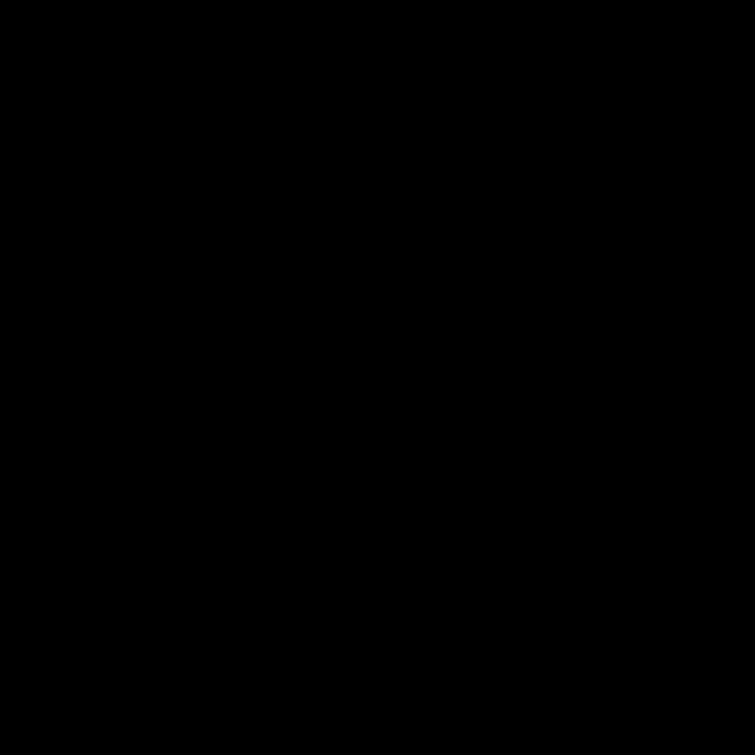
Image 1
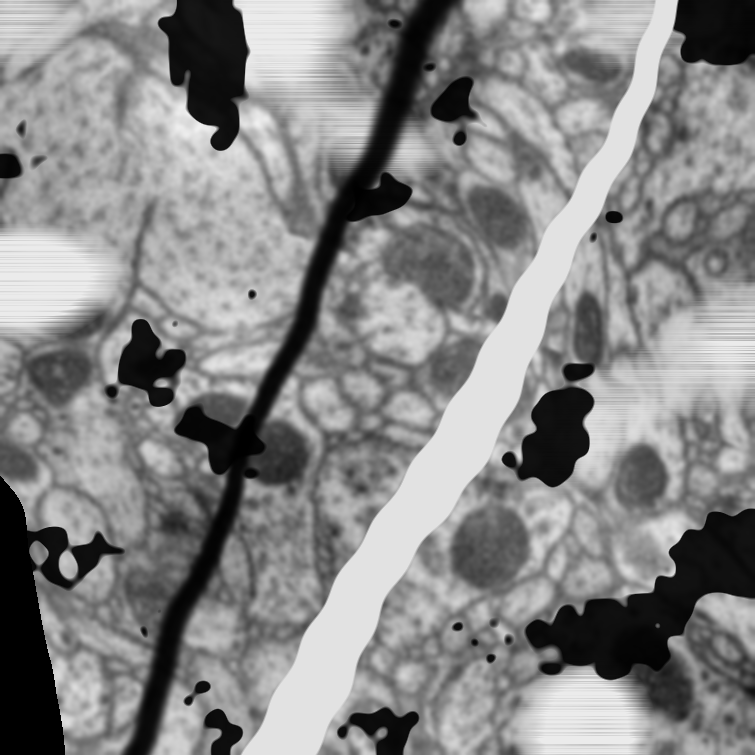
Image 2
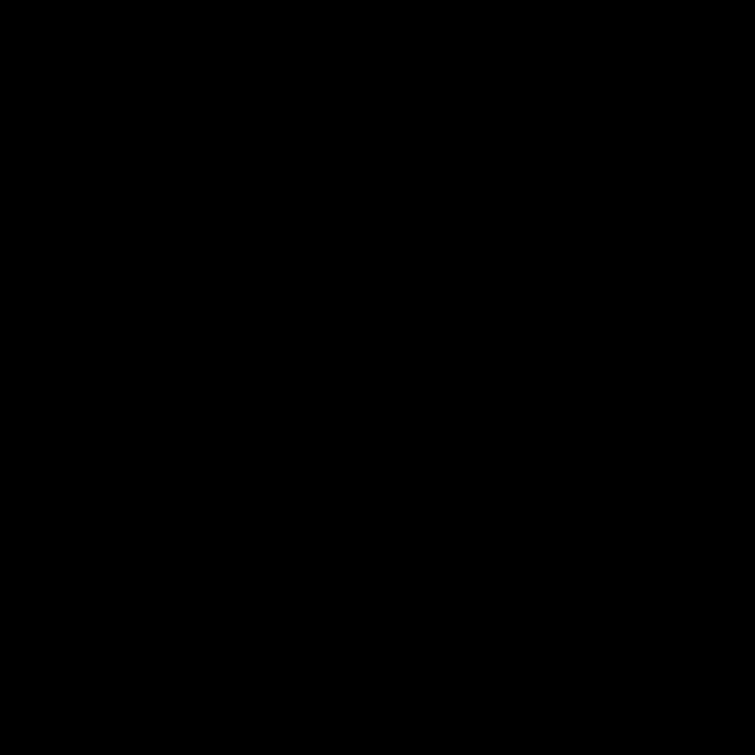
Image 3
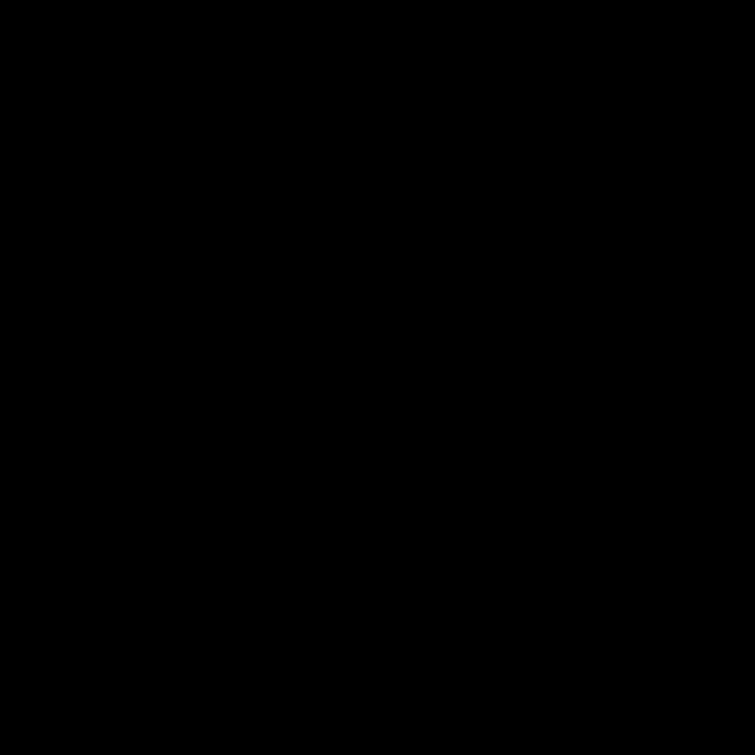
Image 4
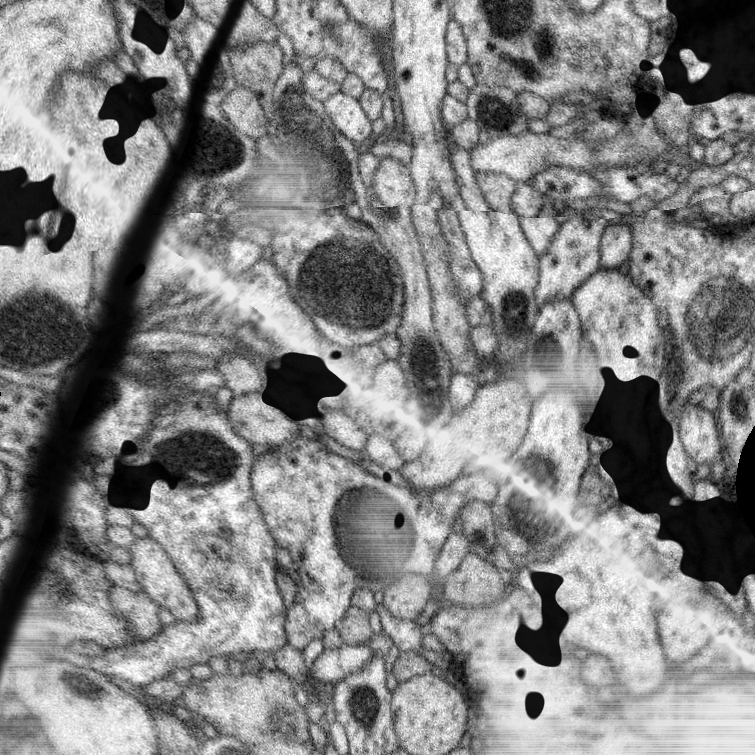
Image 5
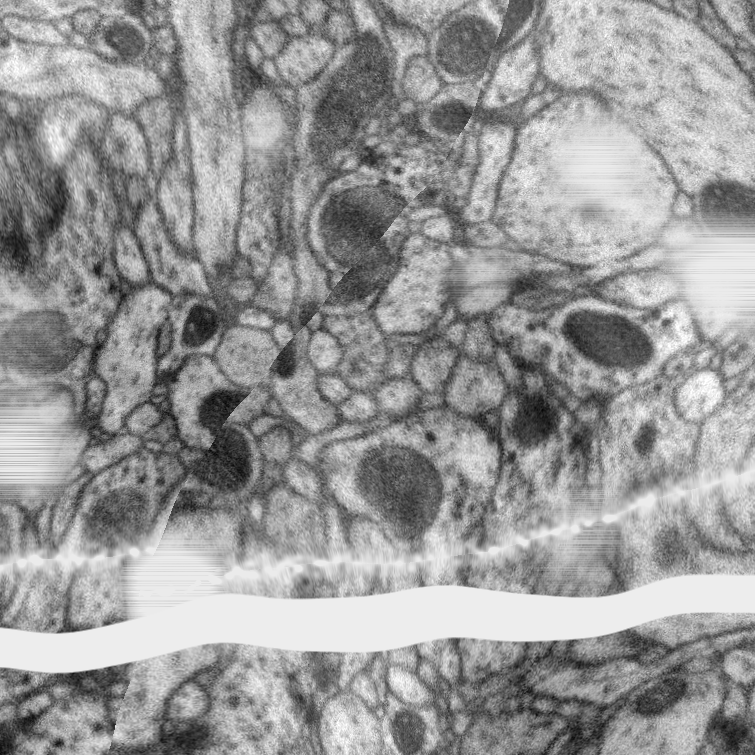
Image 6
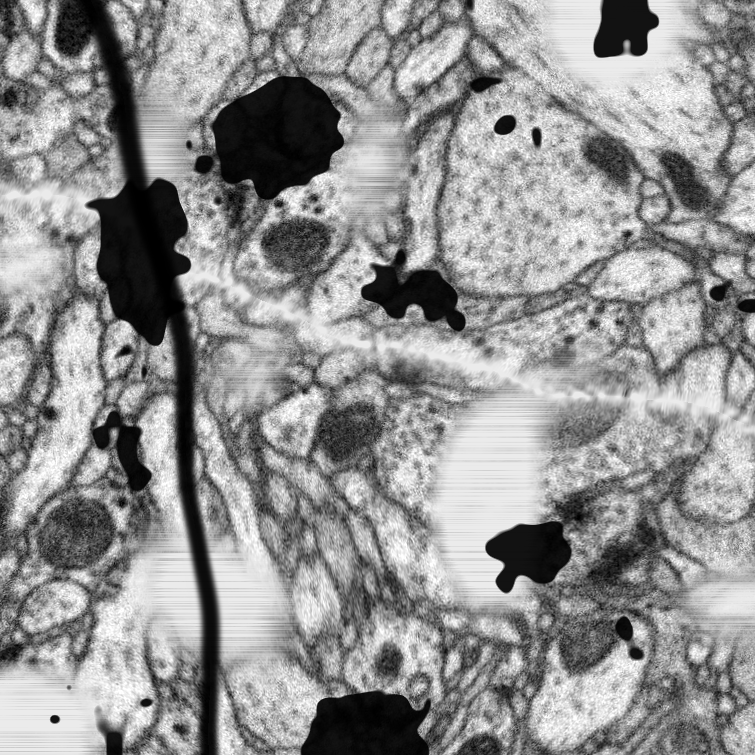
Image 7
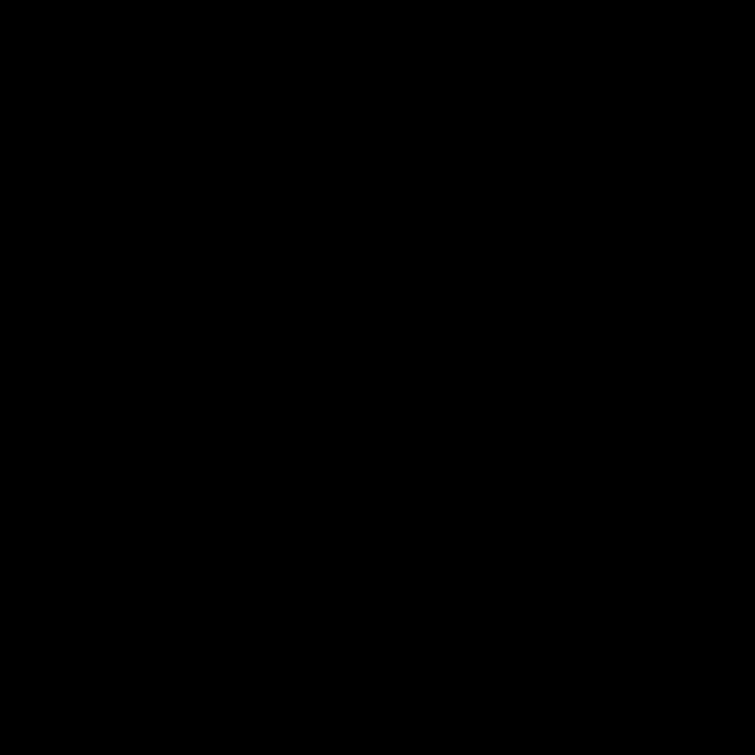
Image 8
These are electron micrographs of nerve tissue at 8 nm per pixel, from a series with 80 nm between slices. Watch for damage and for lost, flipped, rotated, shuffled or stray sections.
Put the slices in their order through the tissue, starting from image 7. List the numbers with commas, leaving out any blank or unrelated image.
7, 6, 5, 2

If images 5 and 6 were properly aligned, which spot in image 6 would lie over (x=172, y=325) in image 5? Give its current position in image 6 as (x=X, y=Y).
(x=525, y=267)

